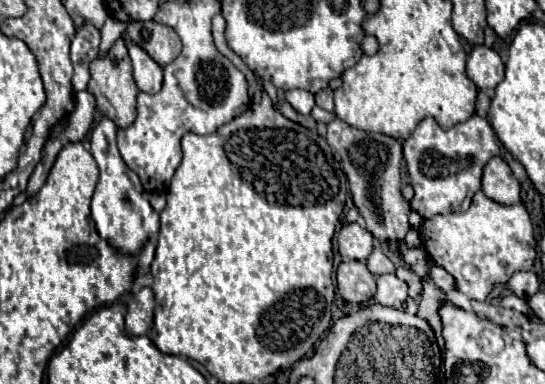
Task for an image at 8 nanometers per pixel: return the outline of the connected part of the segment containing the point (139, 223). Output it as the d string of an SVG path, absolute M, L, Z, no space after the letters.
M102 118L90 136L92 156L96 158L100 168L100 178L92 196L90 210L92 210L92 220L96 224L96 230L102 238L106 238L110 244L114 244L122 252L136 254L142 248L142 244L158 232L160 222L158 222L158 214L152 210L150 202L146 200L146 194L138 176L134 176L134 172L126 168L126 162L122 160L118 152L116 130L118 128L112 120Z

